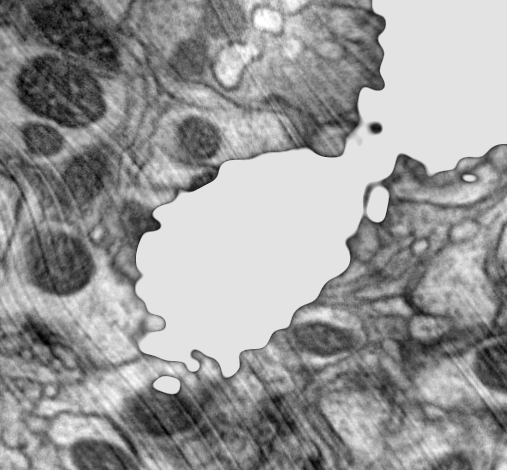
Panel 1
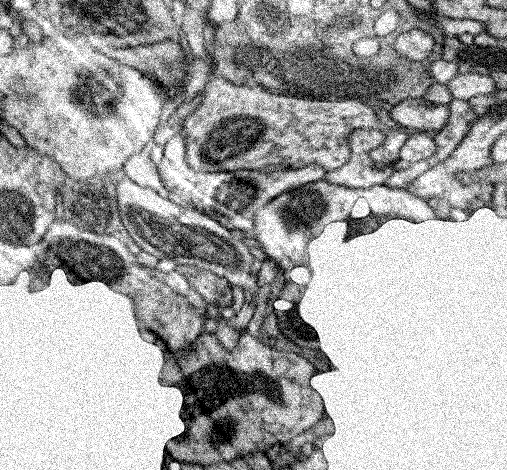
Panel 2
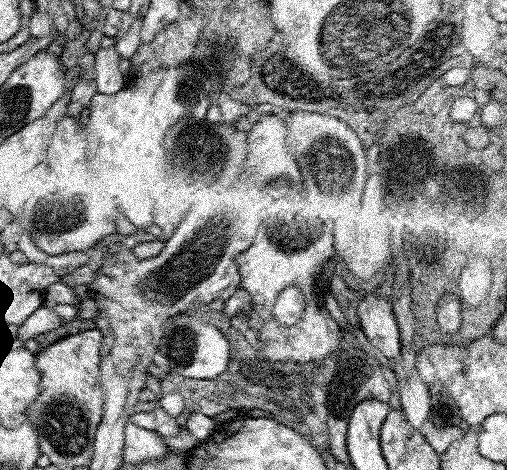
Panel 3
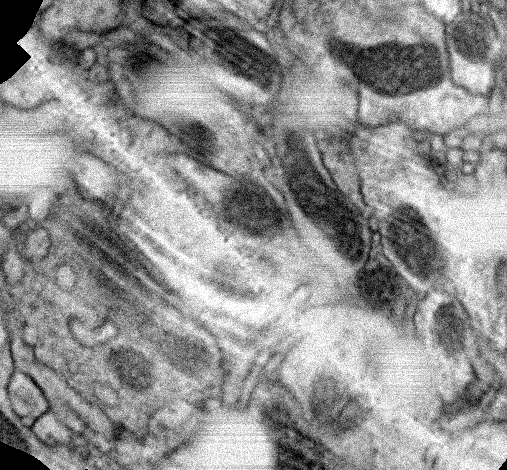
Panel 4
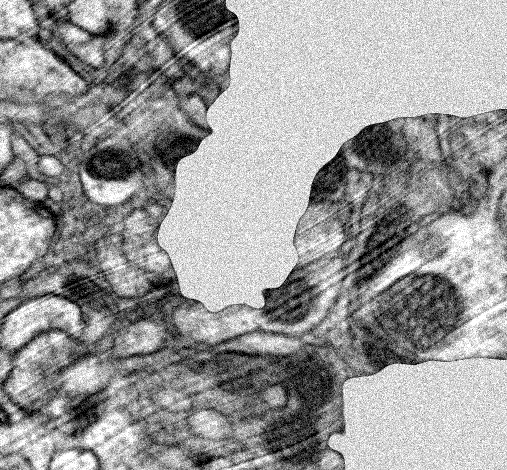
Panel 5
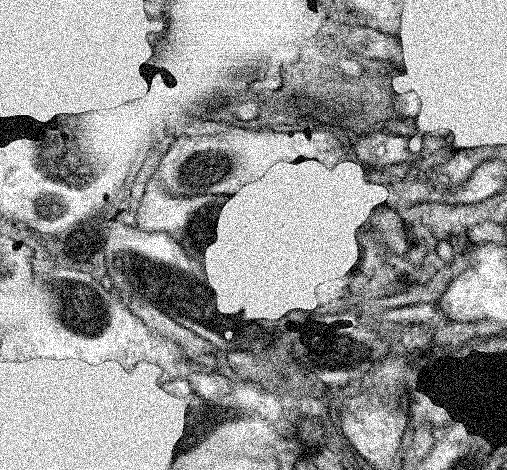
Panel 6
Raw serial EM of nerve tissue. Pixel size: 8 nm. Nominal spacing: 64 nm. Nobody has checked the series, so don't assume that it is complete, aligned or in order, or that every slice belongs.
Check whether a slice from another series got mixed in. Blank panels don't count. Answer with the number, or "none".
none

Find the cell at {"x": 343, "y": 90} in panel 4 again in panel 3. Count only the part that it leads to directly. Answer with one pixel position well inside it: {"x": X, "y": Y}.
{"x": 68, "y": 210}

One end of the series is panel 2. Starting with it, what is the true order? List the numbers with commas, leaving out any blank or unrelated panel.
2, 4, 6, 1, 5, 3

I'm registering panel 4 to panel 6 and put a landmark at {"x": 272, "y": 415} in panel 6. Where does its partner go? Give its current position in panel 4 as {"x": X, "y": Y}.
{"x": 324, "y": 37}

